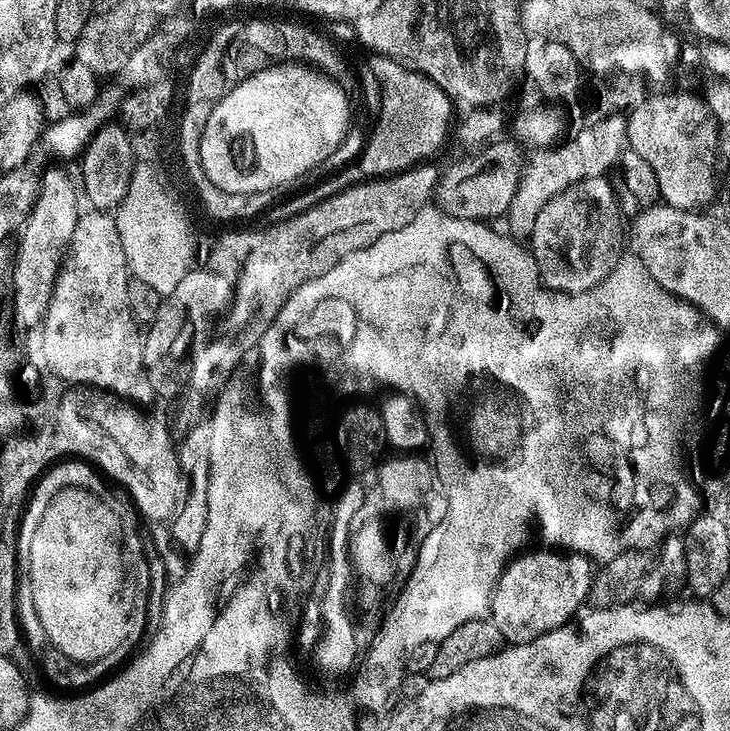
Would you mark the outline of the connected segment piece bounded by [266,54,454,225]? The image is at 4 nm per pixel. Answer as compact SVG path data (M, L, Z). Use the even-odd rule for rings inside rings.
M379 54L369 55L368 68L380 87L380 109L376 112L376 125L363 141L362 147L355 160L351 161L341 172L328 176L317 182L313 188L292 196L289 200L281 199L268 208L266 219L269 225L282 223L296 215L302 214L307 208L330 199L334 194L373 178L387 178L407 168L431 161L432 155L444 144L448 134L448 126L452 122L452 101L444 91L430 78L421 72L416 72L407 64L399 64L389 56Z

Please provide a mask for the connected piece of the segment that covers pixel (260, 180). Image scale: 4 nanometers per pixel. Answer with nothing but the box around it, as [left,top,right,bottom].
[200,63,350,195]

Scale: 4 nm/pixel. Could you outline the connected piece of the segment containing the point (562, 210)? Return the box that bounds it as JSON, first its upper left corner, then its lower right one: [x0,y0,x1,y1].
[530,176,626,296]

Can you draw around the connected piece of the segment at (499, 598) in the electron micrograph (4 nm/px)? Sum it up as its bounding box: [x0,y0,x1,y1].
[490,551,593,645]

